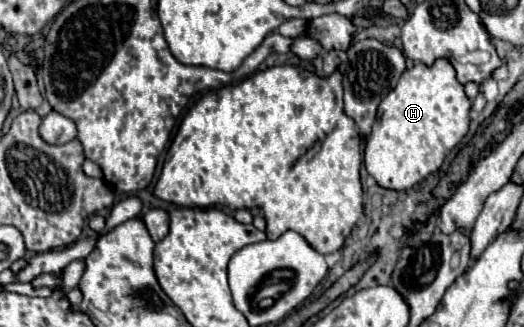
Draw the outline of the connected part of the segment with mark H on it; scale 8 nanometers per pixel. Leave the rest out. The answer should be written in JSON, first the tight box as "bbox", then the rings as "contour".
{"bbox":[364,58,470,190],"contour":[[[438,58],[432,66],[422,62],[408,68],[396,88],[380,102],[378,116],[364,148],[368,174],[390,190],[408,190],[428,174],[436,172],[470,128],[470,106],[464,86],[456,80],[456,70],[448,58]]]}

